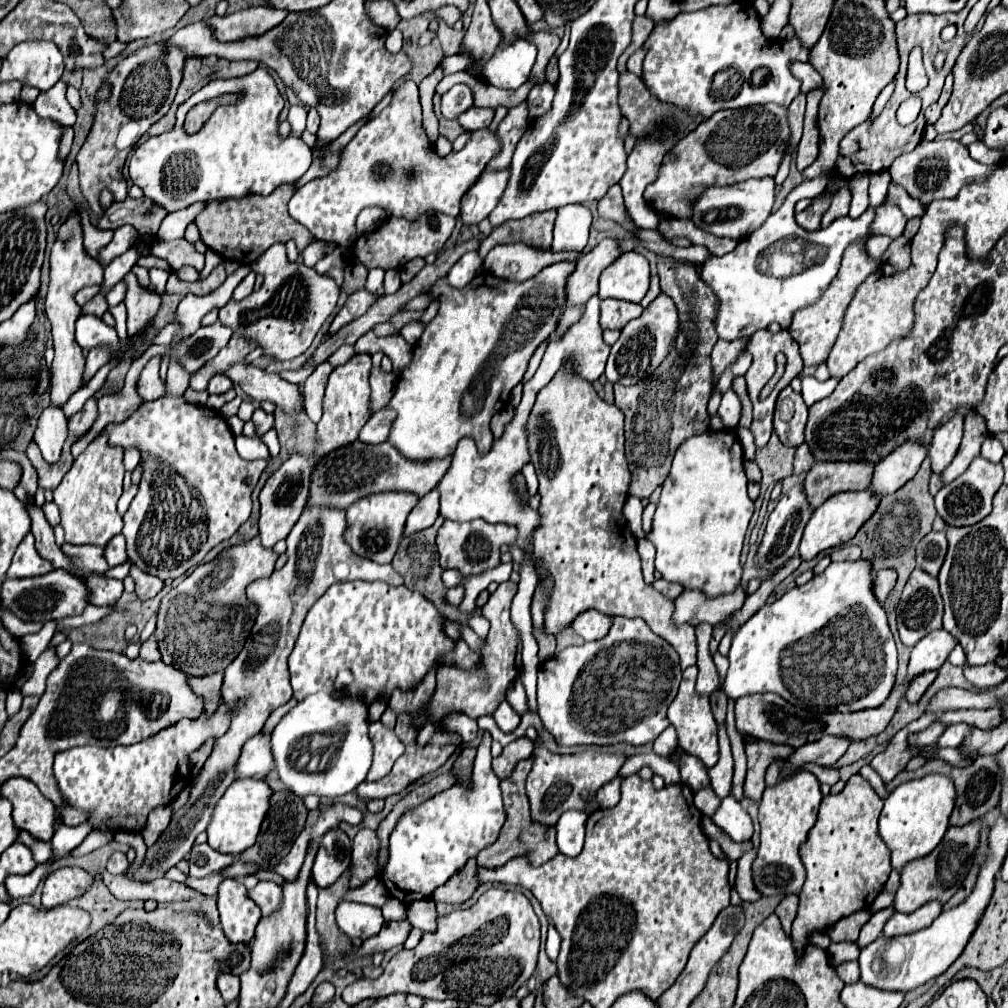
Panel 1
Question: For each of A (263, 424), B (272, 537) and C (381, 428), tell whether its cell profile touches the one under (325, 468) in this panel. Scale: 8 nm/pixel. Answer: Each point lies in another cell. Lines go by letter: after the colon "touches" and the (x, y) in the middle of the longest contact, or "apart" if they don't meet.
A: apart
B: touches (310, 481)
C: touches (371, 443)

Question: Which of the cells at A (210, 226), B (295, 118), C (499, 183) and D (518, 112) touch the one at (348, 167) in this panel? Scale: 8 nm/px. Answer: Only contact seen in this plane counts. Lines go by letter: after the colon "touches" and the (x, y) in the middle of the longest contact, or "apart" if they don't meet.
A: touches (298, 220)
B: apart
C: touches (466, 191)
D: touches (499, 149)

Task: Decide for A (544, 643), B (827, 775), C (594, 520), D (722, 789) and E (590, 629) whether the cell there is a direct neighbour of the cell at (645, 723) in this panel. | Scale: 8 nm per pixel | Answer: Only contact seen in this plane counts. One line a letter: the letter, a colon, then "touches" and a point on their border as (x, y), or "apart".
A: touches (547, 659)
B: apart
C: touches (654, 633)
D: apart
E: touches (604, 636)

